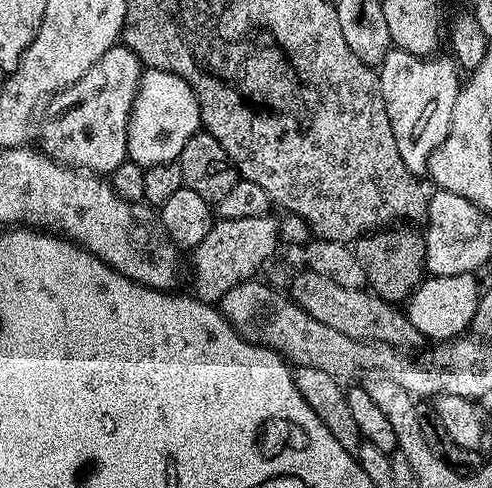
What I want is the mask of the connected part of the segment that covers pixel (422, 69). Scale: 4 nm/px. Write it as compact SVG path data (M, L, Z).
M392 48L377 70L381 96L389 112L389 124L393 124L393 136L397 139L397 152L401 152L405 168L420 176L427 174L433 152L439 148L445 136L449 136L453 100L461 85L461 74L454 61L431 61L435 60L418 58L404 50Z

